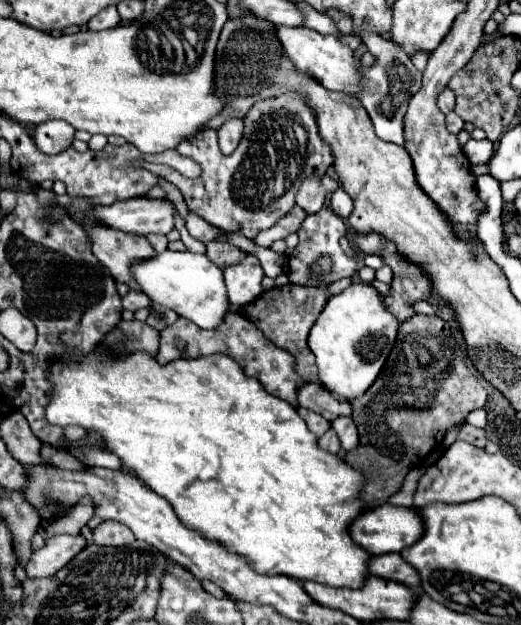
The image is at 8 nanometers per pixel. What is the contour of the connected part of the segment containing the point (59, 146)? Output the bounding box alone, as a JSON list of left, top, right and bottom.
[32,121,76,155]

